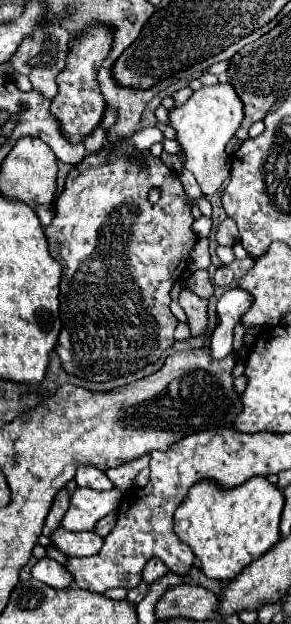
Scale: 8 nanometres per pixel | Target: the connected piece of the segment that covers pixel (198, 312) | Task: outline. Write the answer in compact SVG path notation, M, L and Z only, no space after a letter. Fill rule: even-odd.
M184 278L178 302L180 302L180 306L184 308L184 312L188 316L190 334L192 336L202 336L206 326L208 326L208 300L204 300L204 298L196 296L194 292L190 292L188 280Z

